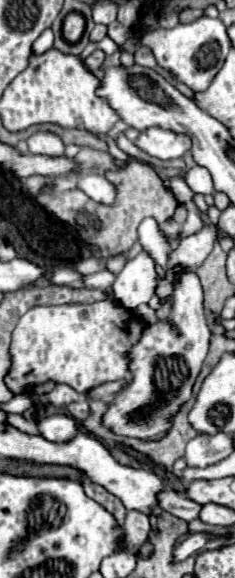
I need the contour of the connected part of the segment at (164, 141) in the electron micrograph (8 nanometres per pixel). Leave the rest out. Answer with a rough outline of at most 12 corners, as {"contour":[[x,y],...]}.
{"contour":[[162,128],[144,130],[134,142],[160,160],[180,158],[190,138]]}

